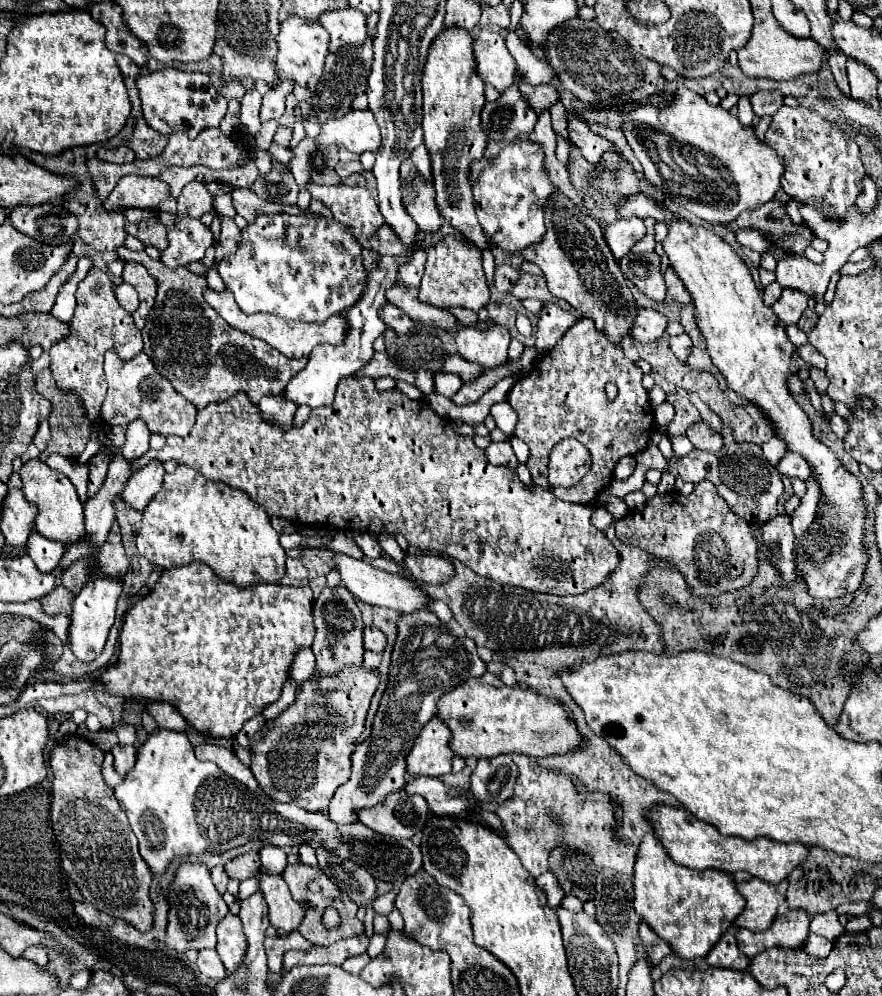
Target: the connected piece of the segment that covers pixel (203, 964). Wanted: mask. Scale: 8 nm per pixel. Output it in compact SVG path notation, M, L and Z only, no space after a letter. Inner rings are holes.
M200 950L196 964L202 974L206 974L214 980L222 980L226 976L226 968L220 962L220 956L216 954L216 950Z

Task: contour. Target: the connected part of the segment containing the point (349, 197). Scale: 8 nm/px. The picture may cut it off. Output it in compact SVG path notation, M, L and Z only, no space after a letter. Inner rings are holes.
M308 180L306 190L314 200L320 200L326 208L330 208L334 220L352 230L356 238L372 236L384 224L378 204L366 188L354 188L346 184L320 186Z

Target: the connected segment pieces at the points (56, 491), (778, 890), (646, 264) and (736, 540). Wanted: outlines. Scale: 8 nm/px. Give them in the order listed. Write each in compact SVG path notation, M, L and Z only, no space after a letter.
M28 460L20 470L20 478L24 482L24 496L28 496L28 500L40 508L34 530L40 532L44 538L62 544L70 544L80 538L80 534L84 532L84 512L74 484L42 460Z
M752 878L738 884L738 892L744 896L746 906L734 924L748 930L766 930L772 924L772 918L776 918L778 906L786 900L786 888L788 880L782 880L780 884L768 884Z
M630 252L620 258L622 274L652 300L664 300L668 292L660 268L662 264L656 252Z
M708 480L696 484L688 496L672 490L650 498L644 510L632 510L616 522L616 536L628 546L672 562L696 596L738 590L738 586L748 586L756 574L758 552L750 536L750 522L736 516Z

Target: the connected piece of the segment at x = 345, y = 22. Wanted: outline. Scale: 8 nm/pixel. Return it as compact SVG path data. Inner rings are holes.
M342 8L342 10L326 12L326 14L322 14L320 24L330 34L330 52L334 52L346 44L362 46L368 40L366 16L360 14L360 10Z

